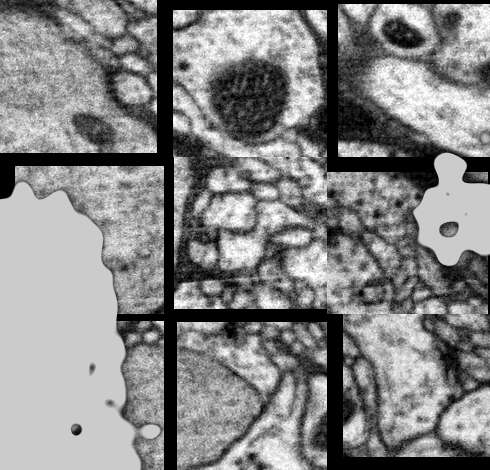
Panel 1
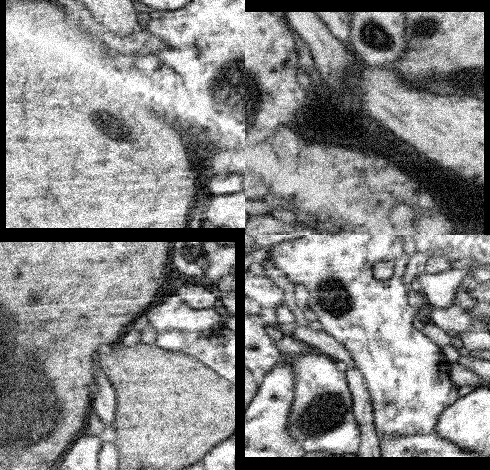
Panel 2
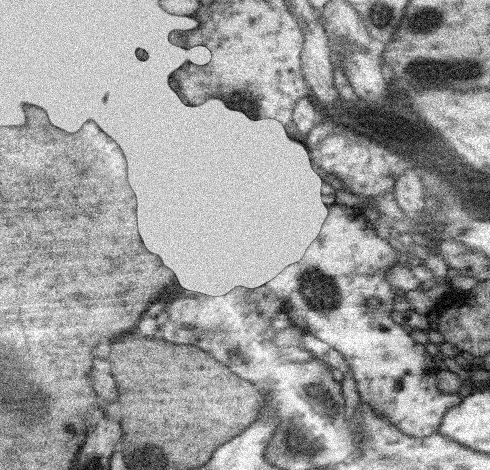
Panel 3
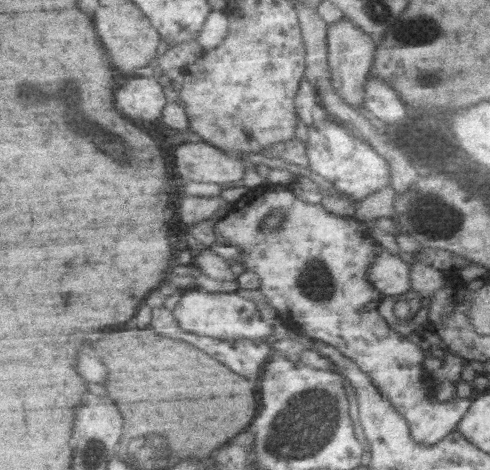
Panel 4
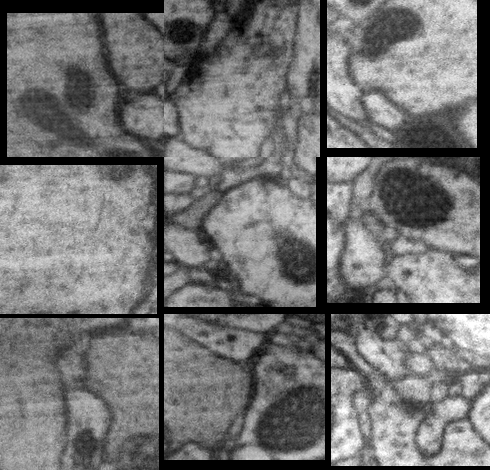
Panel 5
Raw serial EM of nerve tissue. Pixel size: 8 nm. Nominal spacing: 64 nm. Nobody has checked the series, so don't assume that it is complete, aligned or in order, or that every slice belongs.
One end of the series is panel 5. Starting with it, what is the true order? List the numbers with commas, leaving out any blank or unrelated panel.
5, 4, 3, 2, 1

